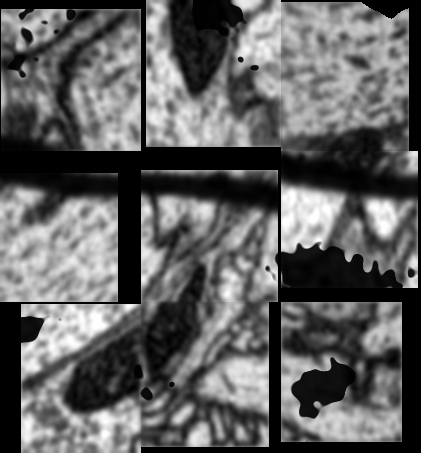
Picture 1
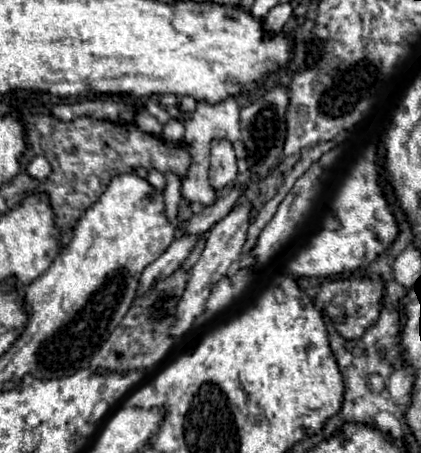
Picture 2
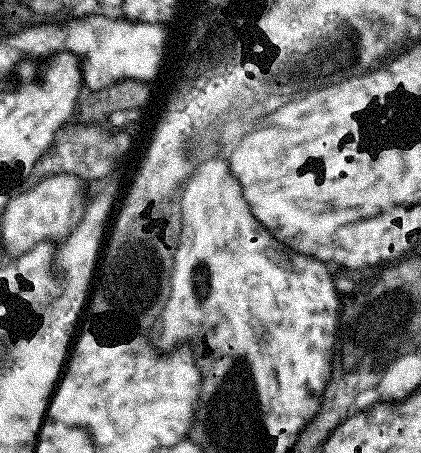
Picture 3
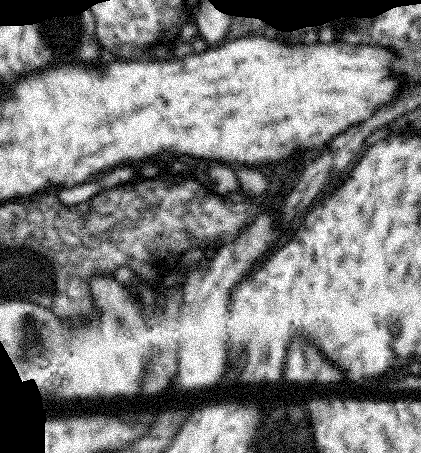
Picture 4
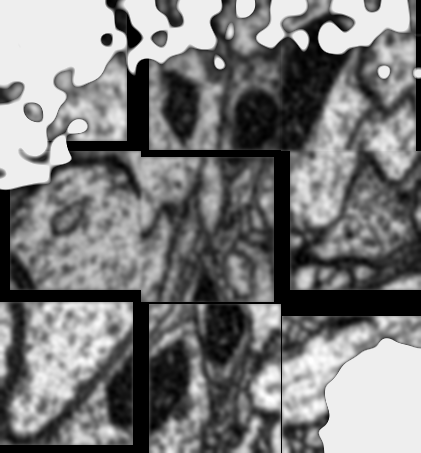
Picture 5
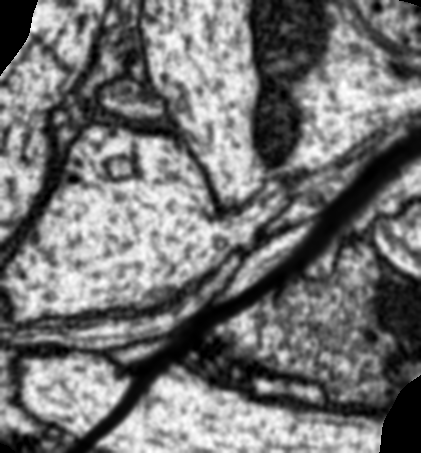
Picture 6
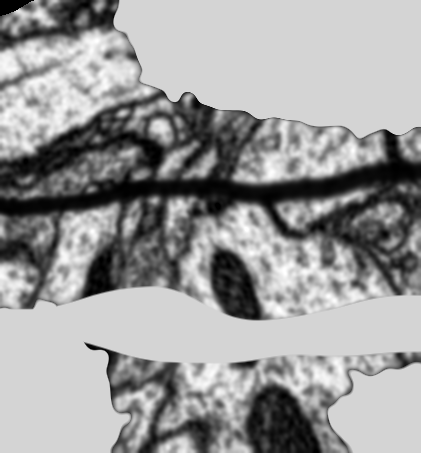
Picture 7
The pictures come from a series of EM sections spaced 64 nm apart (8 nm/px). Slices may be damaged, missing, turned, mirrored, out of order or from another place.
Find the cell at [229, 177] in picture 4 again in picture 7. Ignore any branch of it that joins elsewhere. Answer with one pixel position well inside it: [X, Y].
[161, 133]

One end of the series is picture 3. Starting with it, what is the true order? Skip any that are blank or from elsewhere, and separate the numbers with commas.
3, 1, 5, 2, 7, 6, 4

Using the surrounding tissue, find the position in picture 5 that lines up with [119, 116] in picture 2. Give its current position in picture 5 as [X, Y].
[350, 271]

